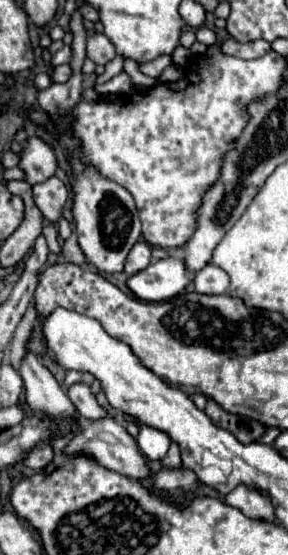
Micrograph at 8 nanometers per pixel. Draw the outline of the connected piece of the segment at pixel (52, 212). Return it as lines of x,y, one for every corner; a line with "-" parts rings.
56,176
34,186
34,202
44,214
44,218
50,220
52,224
60,220
62,206
66,204
66,200
68,200
68,190

